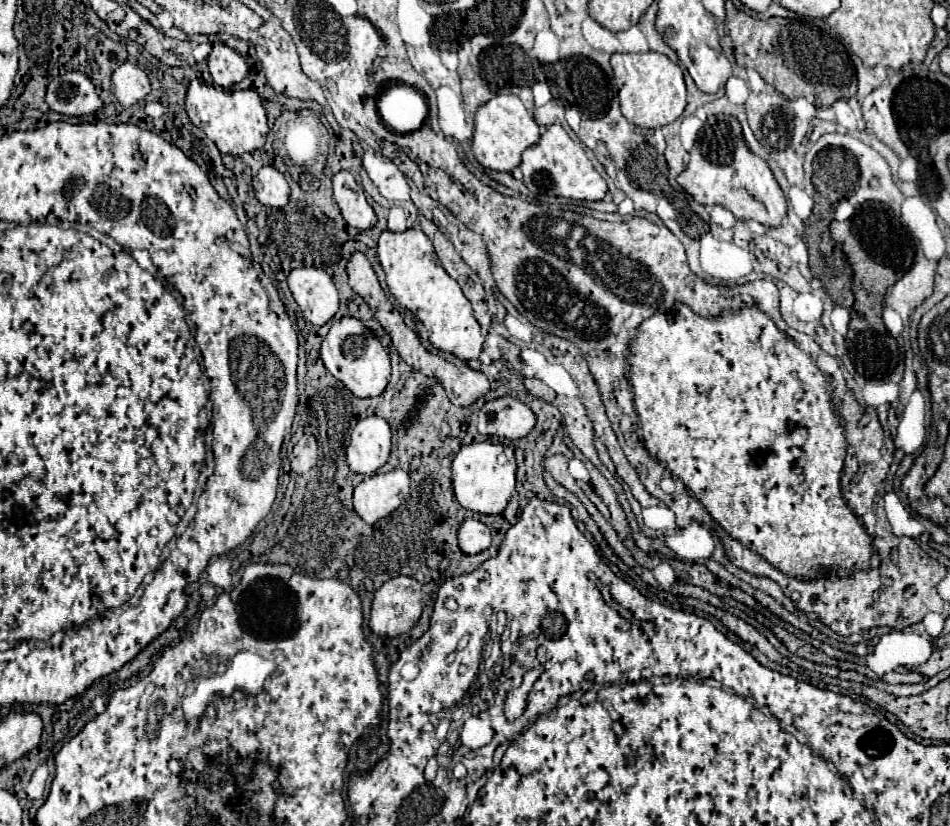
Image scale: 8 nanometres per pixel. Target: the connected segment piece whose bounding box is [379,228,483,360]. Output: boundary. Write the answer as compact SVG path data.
M411 228L401 234L385 230L379 238L379 262L385 270L389 292L403 308L411 310L415 318L423 322L429 332L429 342L435 348L461 360L479 358L483 336L479 332L479 324L473 316L471 304L459 284L445 272L445 268L437 260L433 244L423 234L423 230Z

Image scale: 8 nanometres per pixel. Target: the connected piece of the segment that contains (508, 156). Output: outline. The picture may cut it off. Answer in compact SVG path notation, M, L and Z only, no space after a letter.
M505 94L505 96L491 98L487 104L483 104L477 110L475 136L471 148L473 148L473 156L483 168L497 170L497 172L511 172L521 164L521 154L529 146L535 146L539 138L541 132L533 114L527 112L523 102L515 94Z

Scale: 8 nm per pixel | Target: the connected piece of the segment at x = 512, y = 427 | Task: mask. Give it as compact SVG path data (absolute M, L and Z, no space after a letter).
M503 396L485 402L479 410L479 432L483 436L523 438L535 426L535 414L517 398Z

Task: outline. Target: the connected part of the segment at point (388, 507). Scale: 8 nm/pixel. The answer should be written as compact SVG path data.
M403 470L365 478L353 492L355 512L367 524L375 524L403 504L403 500L409 496L409 484L409 474Z

